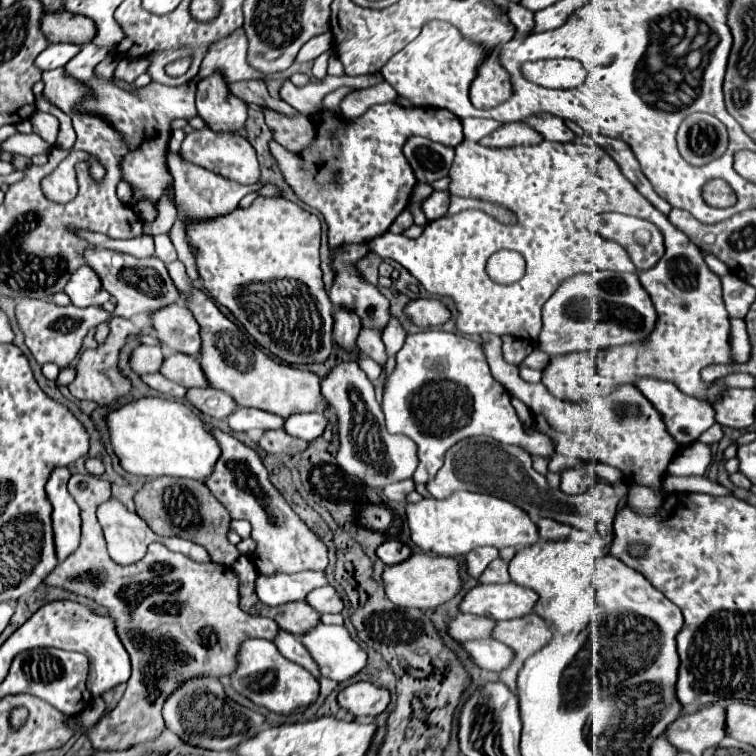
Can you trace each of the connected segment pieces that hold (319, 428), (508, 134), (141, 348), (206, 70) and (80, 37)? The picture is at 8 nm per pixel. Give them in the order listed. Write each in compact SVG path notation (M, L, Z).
M294 413L292 417L284 419L284 431L292 437L312 441L322 435L326 423L326 417L318 413Z
M512 122L500 125L494 133L490 133L480 143L486 147L514 147L514 145L538 145L542 141L544 137L528 123Z
M138 345L132 355L130 355L130 367L140 375L140 373L156 373L162 365L162 347L160 345L154 345L154 347L148 347L148 345Z
M242 29L232 33L232 37L226 37L224 41L212 45L212 49L208 51L208 55L200 65L200 73L198 73L200 81L216 71L224 75L226 83L240 81L240 79L262 79L260 73L248 67L247 49L248 39L244 37Z
M70 11L44 13L40 29L50 43L76 43L76 45L88 43L96 33L88 17L74 15Z

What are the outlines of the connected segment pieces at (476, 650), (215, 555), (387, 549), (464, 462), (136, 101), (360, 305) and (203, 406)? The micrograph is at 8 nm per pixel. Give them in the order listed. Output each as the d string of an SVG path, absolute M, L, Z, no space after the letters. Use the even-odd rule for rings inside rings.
M474 639L464 641L460 645L468 653L472 663L486 671L500 673L512 661L512 651L504 643L494 639Z
M156 477L148 479L144 487L134 495L136 513L148 523L156 535L182 537L198 545L204 545L214 563L230 567L240 551L226 539L230 529L230 517L224 505L212 497L210 489L202 481L194 479L176 479L176 477Z
M384 541L378 549L376 549L376 555L384 561L384 565L394 565L394 563L400 563L404 561L406 557L412 555L410 547L400 543L400 541Z
M472 437L468 441L460 441L456 447L452 447L448 453L446 453L446 461L444 461L444 467L440 469L440 473L436 475L434 481L430 481L426 485L426 489L430 491L430 495L434 499L446 499L450 497L454 491L474 491L474 493L488 493L488 495L496 495L500 499L506 499L514 505L518 505L520 509L524 509L534 521L538 519L544 519L544 517L550 517L554 521L560 521L560 523L566 523L566 525L572 525L576 529L584 529L588 531L594 539L606 539L608 543L612 541L612 521L614 521L614 515L616 515L616 507L618 507L618 501L622 499L622 489L618 485L618 491L606 483L606 481L598 481L588 493L582 493L582 495L564 495L562 491L554 491L548 487L546 483L546 477L542 477L534 467L532 467L532 457L526 449L522 447L514 447L514 445L506 445L506 443L500 443L500 441L494 441L494 439L488 439L488 437Z
M108 55L102 63L96 65L96 75L100 79L86 81L86 85L92 89L92 95L76 107L76 111L90 111L90 109L102 109L100 115L108 117L116 129L124 135L124 139L130 143L130 153L122 161L122 179L132 185L136 201L142 197L152 199L154 203L164 193L166 185L172 181L168 169L166 169L166 153L168 153L168 137L170 137L170 121L179 118L191 118L197 115L195 94L197 84L194 81L184 85L172 87L166 85L146 85L138 89L138 95L126 93L110 83L110 77L114 73L114 67L118 65L118 59Z
M350 245L350 247L344 247L340 251L336 251L332 255L332 267L336 271L336 279L334 279L334 287L332 287L332 293L330 295L330 301L342 309L348 309L350 313L356 313L360 317L360 323L362 327L370 327L370 329L378 329L380 333L388 327L390 323L390 303L388 299L378 291L378 287L366 283L358 271L354 269L354 263L364 257L364 253L368 253L370 247L368 245Z
M188 389L186 399L204 415L210 415L214 419L224 419L228 417L228 413L232 413L236 409L236 403L232 401L232 397L228 397L224 391L218 389Z

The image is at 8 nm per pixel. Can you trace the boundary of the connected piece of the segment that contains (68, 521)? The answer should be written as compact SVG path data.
M60 467L54 469L46 483L46 495L52 503L52 527L58 561L64 561L80 545L80 509L68 493L70 476L66 467Z

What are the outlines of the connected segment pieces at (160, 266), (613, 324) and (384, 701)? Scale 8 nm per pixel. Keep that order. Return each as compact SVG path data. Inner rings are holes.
M94 247L94 249L84 249L84 259L86 259L86 265L92 267L100 277L104 289L108 289L112 297L116 297L116 309L112 315L118 315L124 319L130 319L132 315L138 315L138 313L150 315L156 309L170 305L178 299L178 291L168 275L168 269L156 255L138 259L128 253L116 253L116 251Z
M594 271L582 273L566 279L554 295L546 301L542 309L542 333L538 337L538 347L548 355L564 355L572 351L598 351L614 345L624 345L644 339L652 333L656 323L654 305L638 281L638 273L614 273L614 271Z
M358 681L344 687L338 693L338 705L348 709L350 713L358 715L372 715L376 717L382 713L390 703L390 693L384 687L376 687L368 681Z

